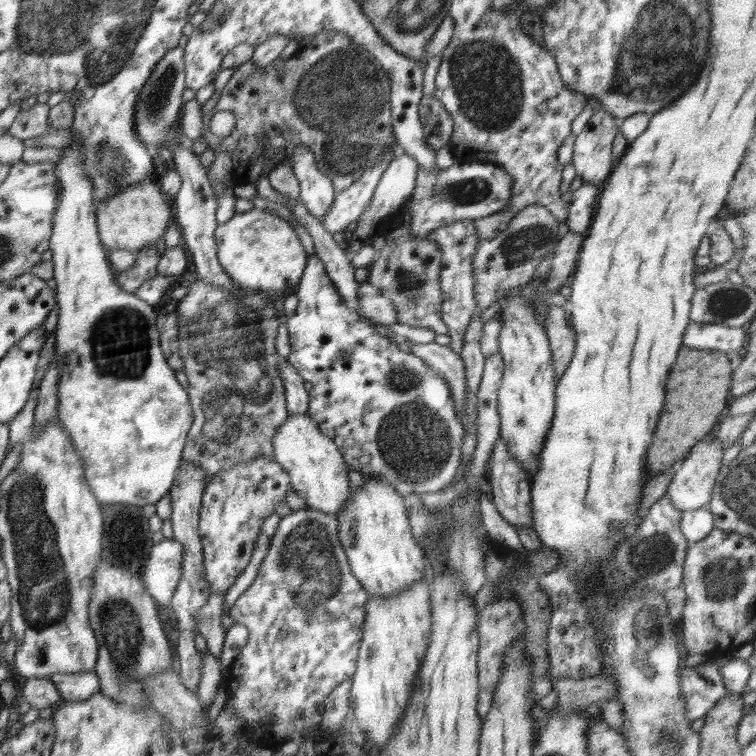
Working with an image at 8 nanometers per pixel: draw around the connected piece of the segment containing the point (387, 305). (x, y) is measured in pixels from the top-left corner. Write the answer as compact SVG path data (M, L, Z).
M368 282L360 283L359 308L365 318L382 325L397 324L398 310L392 299L385 298L381 292Z

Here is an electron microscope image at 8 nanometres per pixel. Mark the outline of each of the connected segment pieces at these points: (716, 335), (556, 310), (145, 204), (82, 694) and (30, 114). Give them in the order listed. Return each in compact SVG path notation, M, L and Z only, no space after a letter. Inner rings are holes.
M695 324L686 328L683 346L704 351L721 351L726 354L743 352L749 335L744 327L726 324Z
M550 304L545 328L553 355L556 380L562 377L575 352L576 334L568 321L564 307Z
M150 178L142 179L136 185L128 185L97 204L97 231L106 250L126 248L136 253L144 251L150 243L161 244L171 220L174 220L174 207L158 188L157 182L152 182Z
M94 671L56 672L49 679L64 701L82 701L99 690L98 675Z
M37 101L29 110L20 111L8 131L23 141L50 131L48 103Z

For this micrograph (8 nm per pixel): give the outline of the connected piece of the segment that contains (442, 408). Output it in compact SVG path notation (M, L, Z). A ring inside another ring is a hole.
M316 253L308 259L304 275L293 292L298 297L299 304L294 316L287 321L288 332L290 333L288 334L290 355L287 359L292 367L300 373L300 377L312 383L313 387L309 392L307 412L319 425L320 431L328 436L331 441L335 441L341 456L344 458L344 462L348 464L349 470L356 470L356 472L361 472L364 476L372 475L376 479L386 479L403 497L413 493L419 495L422 492L437 493L449 488L457 480L461 472L459 469L462 464L460 445L462 445L462 437L464 437L464 428L457 419L448 381L444 381L442 377L438 376L420 357L411 354L407 349L400 350L398 345L394 345L386 338L379 336L372 326L364 323L356 313L348 309L331 282L331 278L327 274L326 265L320 261L320 257Z

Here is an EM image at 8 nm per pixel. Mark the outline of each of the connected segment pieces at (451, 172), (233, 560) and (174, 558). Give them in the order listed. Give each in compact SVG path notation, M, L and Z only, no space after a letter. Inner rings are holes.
M455 162L444 172L417 170L412 192L410 238L425 238L432 230L462 219L477 219L504 210L512 198L512 176L498 165Z
M258 457L250 461L236 461L236 465L228 469L222 469L210 477L210 483L206 485L201 498L199 512L199 534L202 544L202 557L204 560L204 574L211 594L223 596L236 582L236 578L244 572L248 562L252 559L255 550L256 538L260 534L264 519L276 512L276 506L286 500L286 494L292 490L288 472L272 457Z
M164 539L153 544L142 568L144 588L160 606L170 606L171 598L182 574L182 544Z

